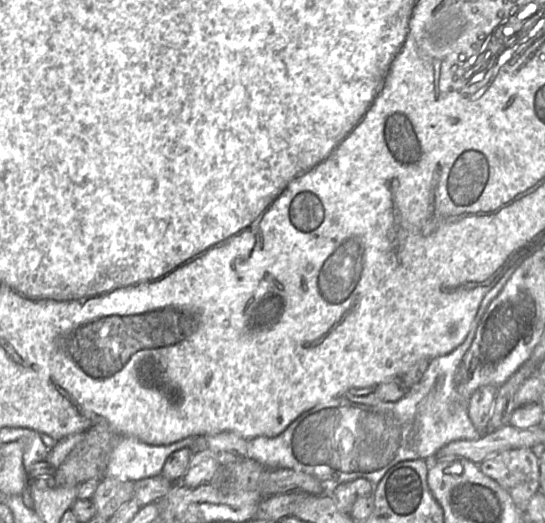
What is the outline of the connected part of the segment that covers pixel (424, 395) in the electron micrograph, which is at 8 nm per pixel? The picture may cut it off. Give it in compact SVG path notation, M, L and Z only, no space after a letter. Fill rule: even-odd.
M509 267L484 296L465 340L450 353L430 359L422 378L405 397L376 405L355 404L343 397L321 402L297 417L278 436L247 439L248 458L268 469L292 469L312 475L326 484L327 489L358 478L366 478L376 486L397 463L432 460L437 451L450 442L479 439L483 433L471 422L468 406L457 401L454 375L475 337L479 321L515 268Z

